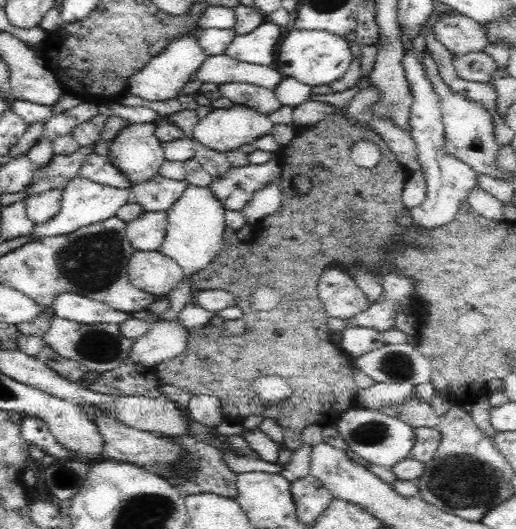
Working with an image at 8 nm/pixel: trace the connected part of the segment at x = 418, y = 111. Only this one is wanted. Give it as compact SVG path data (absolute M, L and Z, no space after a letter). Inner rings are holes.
M412 47L405 49L401 62L413 98L410 107L408 122L410 129L408 129L408 134L416 144L418 170L424 172L424 179L426 179L426 197L422 205L409 208L408 212L411 215L411 221L415 225L421 225L426 229L434 229L434 227L446 225L448 221L452 221L458 213L460 204L465 203L469 193L475 187L478 187L477 179L480 173L445 150L445 127L442 123L440 99L433 90L433 83L425 74L424 66L419 59L419 55L416 54L416 50Z

